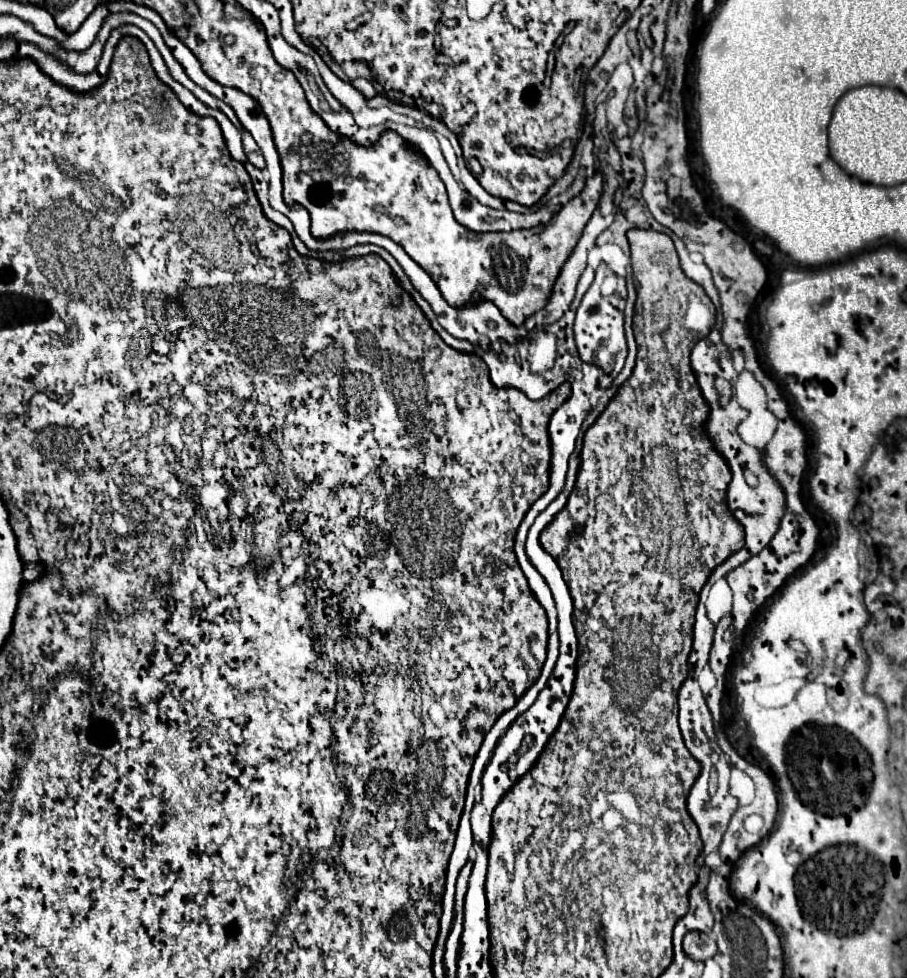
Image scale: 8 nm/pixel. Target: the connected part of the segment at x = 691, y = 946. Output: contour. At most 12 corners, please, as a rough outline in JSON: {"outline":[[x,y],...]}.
{"outline":[[688,932],[684,952],[694,960],[708,960],[716,954],[712,934]]}

